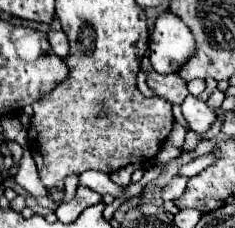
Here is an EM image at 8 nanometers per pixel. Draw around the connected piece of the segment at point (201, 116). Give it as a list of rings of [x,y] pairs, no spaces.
[[[188,95],[180,107],[182,107],[182,115],[184,115],[188,127],[196,133],[204,133],[216,119],[214,111],[194,95]]]

